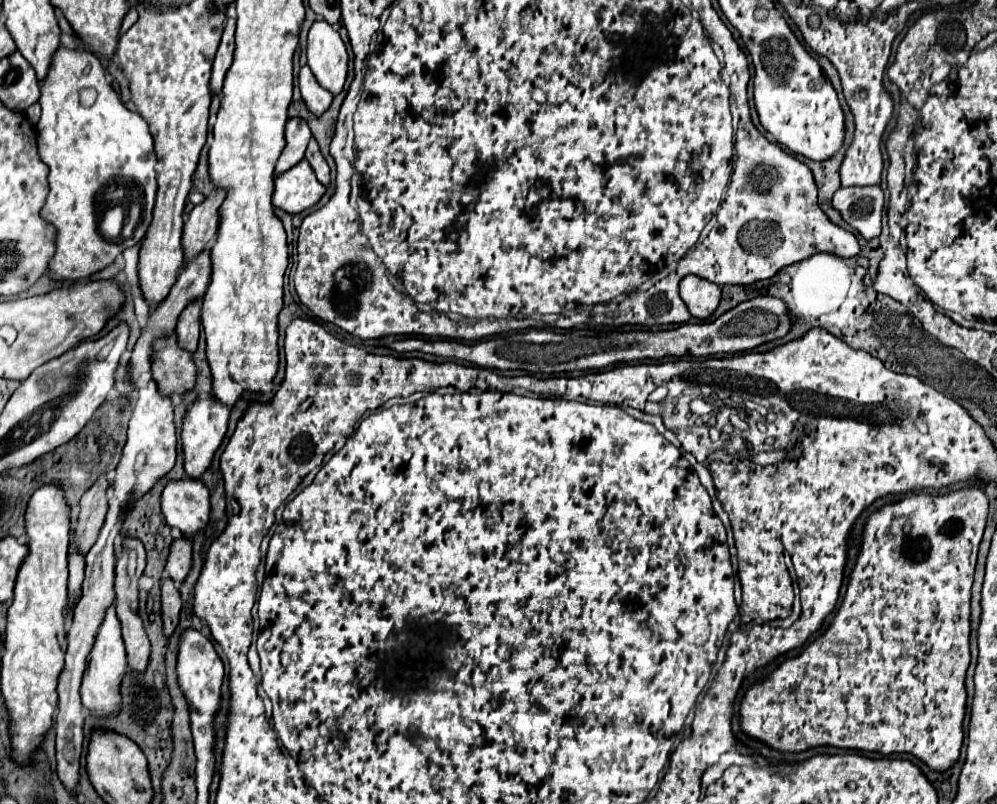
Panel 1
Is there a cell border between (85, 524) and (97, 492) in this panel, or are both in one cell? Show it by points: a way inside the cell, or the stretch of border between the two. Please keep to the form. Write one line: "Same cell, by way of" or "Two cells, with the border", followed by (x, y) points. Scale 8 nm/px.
Same cell, by way of (89, 523)

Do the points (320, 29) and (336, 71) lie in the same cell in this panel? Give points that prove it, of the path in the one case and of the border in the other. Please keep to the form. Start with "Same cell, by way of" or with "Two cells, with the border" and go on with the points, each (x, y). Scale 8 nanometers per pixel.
Same cell, by way of (331, 60)

